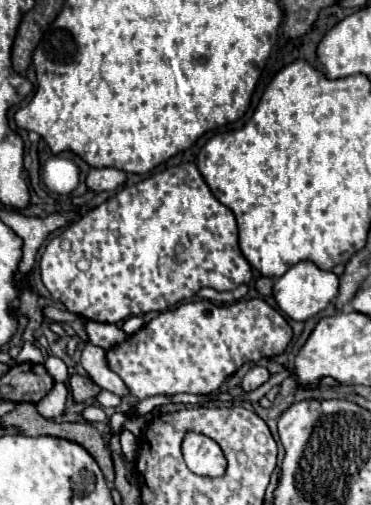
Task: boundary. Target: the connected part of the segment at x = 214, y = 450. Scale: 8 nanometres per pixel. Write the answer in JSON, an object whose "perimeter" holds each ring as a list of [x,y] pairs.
{"perimeter":[[[186,434],[182,444],[184,460],[194,474],[200,476],[222,476],[224,474],[224,456],[220,446],[202,434]]]}

